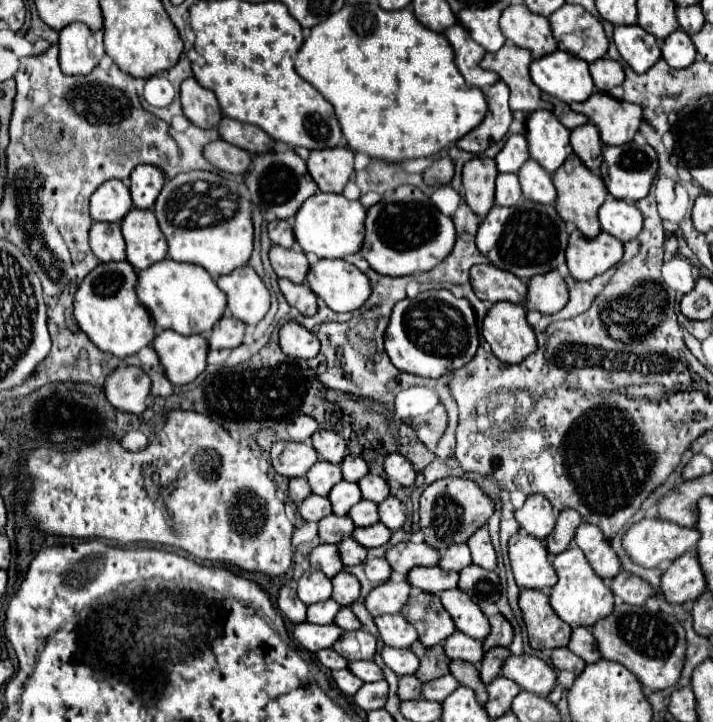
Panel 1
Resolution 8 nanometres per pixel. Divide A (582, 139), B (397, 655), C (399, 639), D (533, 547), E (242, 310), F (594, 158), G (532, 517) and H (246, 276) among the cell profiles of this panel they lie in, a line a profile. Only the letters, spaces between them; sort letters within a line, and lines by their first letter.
A F
B
C
D
E H
G

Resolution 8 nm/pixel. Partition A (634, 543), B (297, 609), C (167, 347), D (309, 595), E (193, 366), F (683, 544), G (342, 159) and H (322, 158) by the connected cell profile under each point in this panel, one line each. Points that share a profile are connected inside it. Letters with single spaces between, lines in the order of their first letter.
A F
B
C E
D
G H

